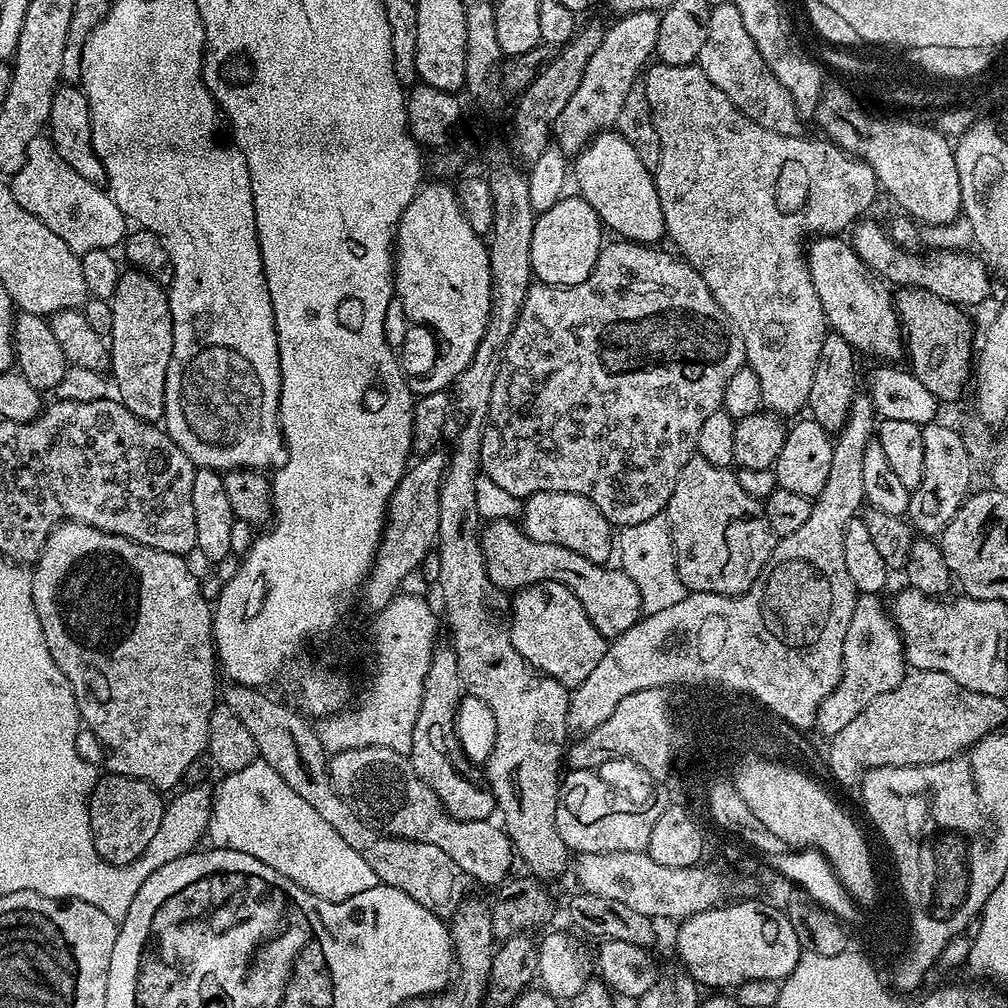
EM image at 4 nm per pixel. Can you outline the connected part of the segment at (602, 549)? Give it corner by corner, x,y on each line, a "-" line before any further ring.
539,492
527,497
523,504
522,527
526,535
538,542
566,546
566,550
574,550
574,554
582,554
582,558
590,558
595,564
609,563
608,555
614,552
614,525
590,498
569,492

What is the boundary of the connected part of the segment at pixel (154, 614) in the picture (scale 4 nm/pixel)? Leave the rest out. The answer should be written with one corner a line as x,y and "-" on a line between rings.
61,522
57,524
56,529
48,535
48,541
46,546
42,550
42,554
36,560
34,567
31,569
30,575
32,578
32,597
34,598
34,610
38,610
38,622
42,622
42,634
46,638
46,646
50,650
50,654
54,658
54,662
58,666
58,670
62,670
62,674
66,674
66,682
70,682
70,690
74,690
74,698
76,699
76,705
80,711
80,718
85,729
88,728
94,735
100,739
100,744
104,747
104,764
109,773
113,776
129,776
130,778
138,778
144,780
148,784
152,785
157,790
165,790
164,788
172,788
176,790
181,787
180,779
183,781
187,777
190,769
197,763
196,759
201,755
202,757
208,750
208,735
210,734
210,714
215,710
218,703
218,684
216,688
216,672
218,676
218,661
216,659
216,649
214,647
214,641
212,639
212,613
214,611
213,605
202,594
200,589
200,580
198,576
188,569
189,561
182,556
175,556
169,552
163,552
162,550
154,550
153,548
147,548
142,546
138,542
133,540
127,540
122,538
118,534
110,534
109,532
103,532
100,528
94,526
86,526
85,524
78,524
75,522

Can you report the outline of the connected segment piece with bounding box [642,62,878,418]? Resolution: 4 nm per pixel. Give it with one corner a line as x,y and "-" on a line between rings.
659,62
653,63
643,73
642,83
646,90
646,98
650,98
650,114
658,130
658,142
662,142
662,158
658,158
658,170
654,174
654,179
658,198
662,202
662,218
667,239
669,241
672,239
676,243
675,251
687,260
688,265
694,270
698,270
702,282
710,286
710,294
714,294
714,302
722,306
722,310
730,318
738,334
742,334
747,367
752,368
754,374
758,374
758,380
762,382
764,408
769,412
775,412
781,418
789,418
788,416
792,415
795,417
800,414
795,412
805,411
810,398
810,386
814,386
814,370
818,366
818,354
822,351
822,342
830,334
828,319
822,310
822,302
818,302
818,290
814,290
814,282
810,278
806,241
818,236
847,233
876,200
876,192
878,193
876,174
865,160
845,152
827,138
808,140
807,135
774,134
774,130
766,130
766,126
758,126
758,122
746,118
746,114
738,111
734,102
730,102
730,98
726,98
726,94
722,94
722,90
718,90
718,86
714,86
714,82
710,82
710,78
706,78
706,74
696,64
670,66

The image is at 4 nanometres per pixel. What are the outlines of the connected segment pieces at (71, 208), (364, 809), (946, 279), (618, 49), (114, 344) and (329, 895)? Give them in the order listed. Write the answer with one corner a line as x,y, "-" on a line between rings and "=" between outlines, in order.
47,135
34,138
26,166
11,177
10,183
18,206
22,206
22,210
30,210
30,214
50,226
50,230
54,230
54,234
58,234
58,238
62,238
62,242
77,254
99,248
115,249
115,244
117,247
126,235
126,217
122,210
118,210
112,197
103,187
86,182
82,174
70,170
=
366,746
358,750
342,750
329,759
328,773
332,785
342,799
347,800
356,810
360,819
371,824
373,828
383,832
385,836
396,836
399,840
426,842
430,846
438,846
445,854
450,854
458,866
471,876
477,885
493,884
499,886
509,879
514,864
514,849
507,832
503,827
492,825
491,819
486,820
455,820
444,808
444,803
418,778
412,769
411,759
405,753
386,750
386,746
=
864,218
851,229
850,243
853,250
862,258
866,267
876,273
881,280
900,288
921,288
930,294
938,294
951,304
969,306
980,304
988,296
992,284
988,281
990,269
979,255
971,256
968,250
929,251
929,256
919,256
919,251
909,250
892,239
874,221
=
631,12
613,21
612,29
605,31
598,50
590,54
578,90
574,90
570,102
566,102
566,110
556,119
554,140
566,154
580,153
593,138
615,125
622,102
626,102
626,94
630,94
630,86
641,79
646,65
653,59
658,42
659,12
=
124,270
120,273
118,290
114,290
110,303
114,314
110,337
110,376
114,381
115,395
130,414
149,422
163,421
166,370
174,350
167,291
144,272
=
257,759
250,766
242,766
242,770
229,772
223,777
220,785
215,785
212,794
212,813
208,823
206,840
211,847
229,848
238,850
242,854
250,854
250,858
258,858
258,862
266,862
270,870
278,870
290,882
302,886
310,894
323,900
345,900
354,894
362,894
362,890
370,890
378,883
374,870
366,863
366,858
353,850
345,840
340,837
338,830
310,806
270,766
266,761

